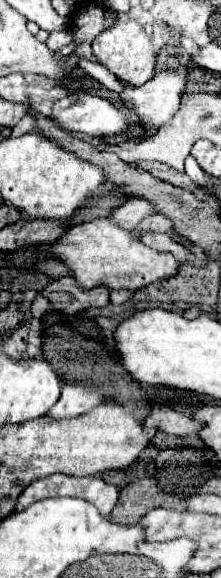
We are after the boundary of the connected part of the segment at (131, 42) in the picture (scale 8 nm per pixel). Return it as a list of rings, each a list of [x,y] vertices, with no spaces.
[[[120,18],[114,26],[98,34],[92,42],[92,52],[100,64],[104,64],[114,76],[118,76],[128,86],[140,86],[154,76],[156,52],[152,36],[144,32],[144,26],[134,18]]]

